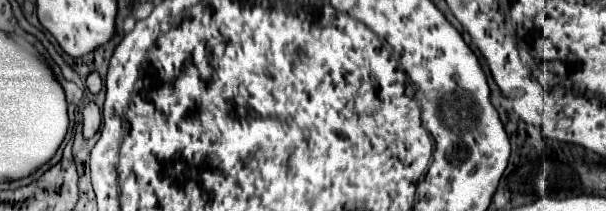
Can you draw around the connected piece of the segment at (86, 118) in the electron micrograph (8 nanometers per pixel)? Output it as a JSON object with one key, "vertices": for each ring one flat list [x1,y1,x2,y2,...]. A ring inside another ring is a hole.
{"vertices":[[91,101,83,109,83,135,89,139,99,131,99,127,101,127,101,113,99,107]]}

